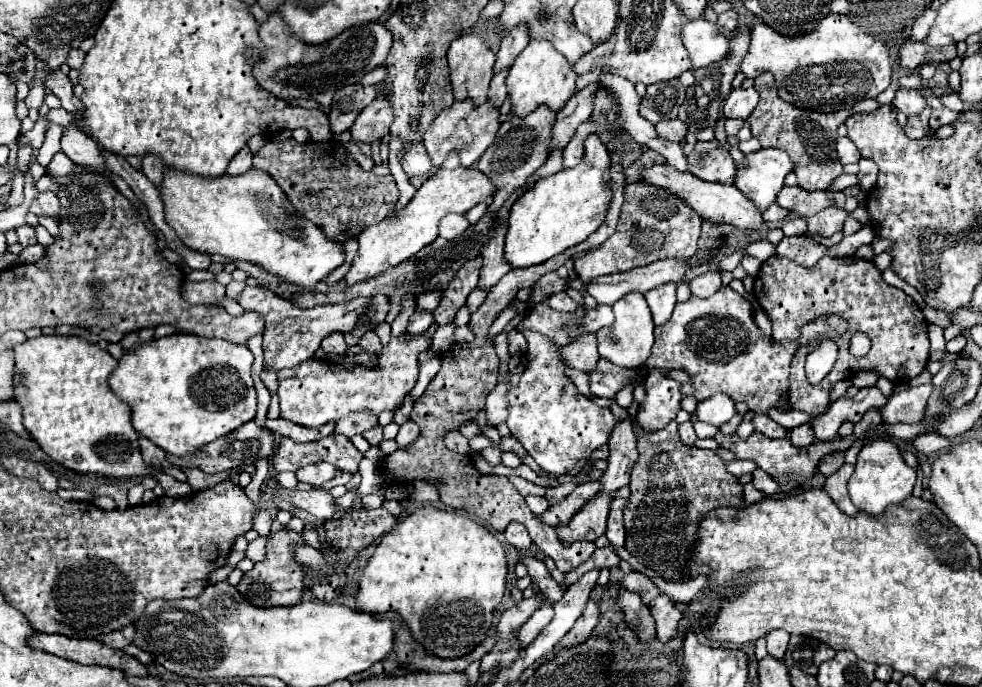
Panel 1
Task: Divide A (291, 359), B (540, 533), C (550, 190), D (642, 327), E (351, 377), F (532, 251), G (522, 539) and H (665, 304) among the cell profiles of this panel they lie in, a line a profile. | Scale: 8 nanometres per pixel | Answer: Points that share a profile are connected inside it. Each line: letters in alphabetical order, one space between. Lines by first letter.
A
B
C F
D
E
G
H

